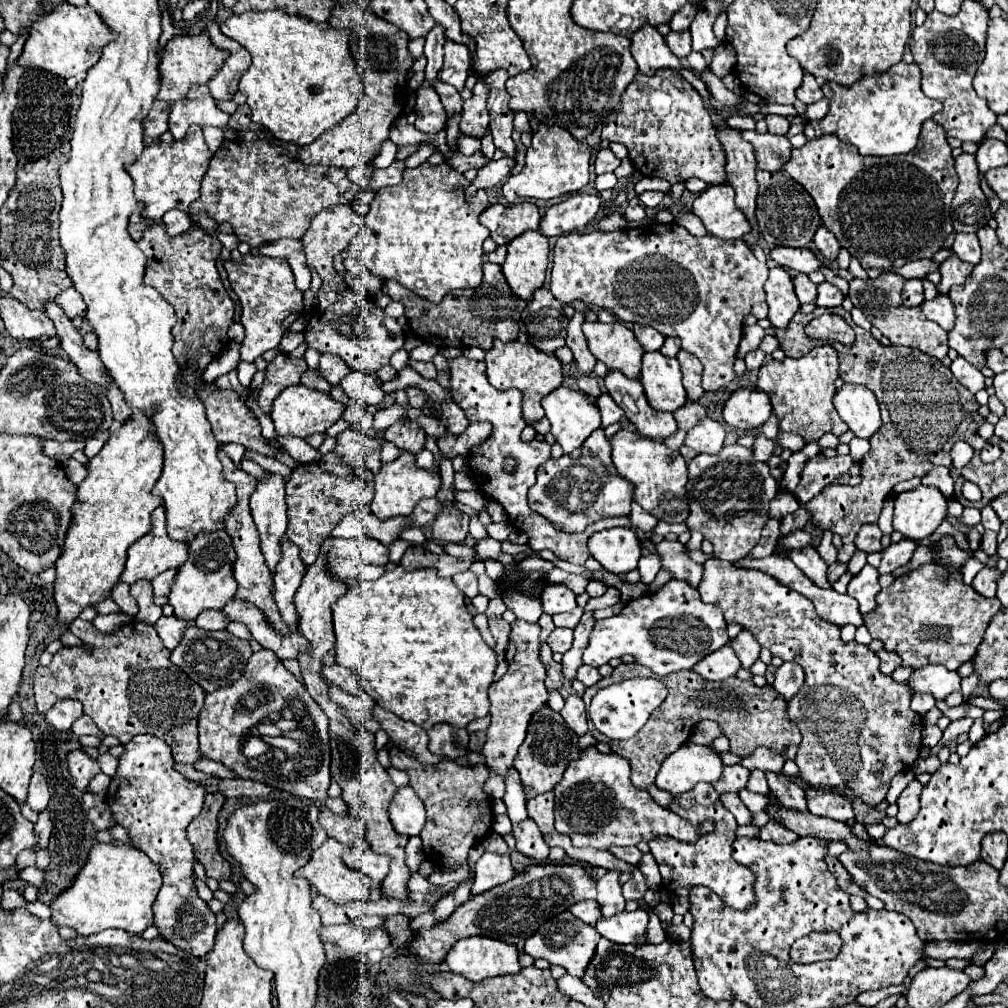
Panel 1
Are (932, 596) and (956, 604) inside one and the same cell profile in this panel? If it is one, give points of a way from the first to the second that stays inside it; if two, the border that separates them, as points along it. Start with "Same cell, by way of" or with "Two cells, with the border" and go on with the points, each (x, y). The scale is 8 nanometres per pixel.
Same cell, by way of (944, 601)

